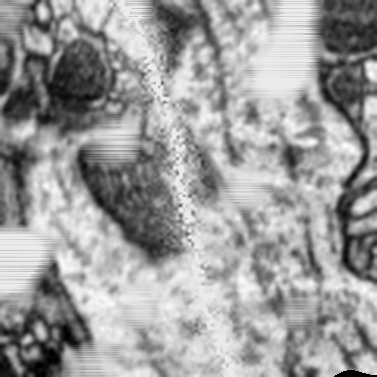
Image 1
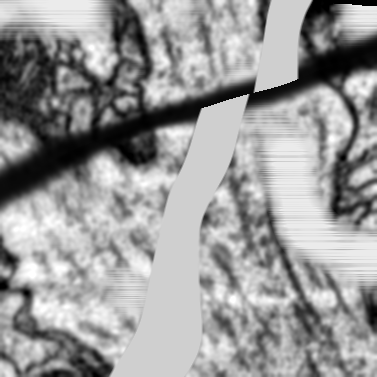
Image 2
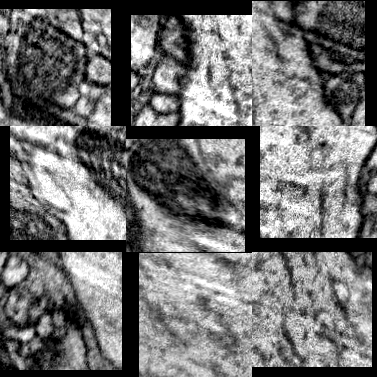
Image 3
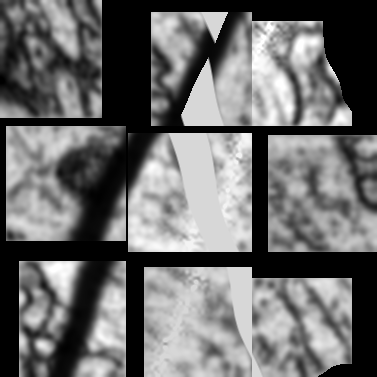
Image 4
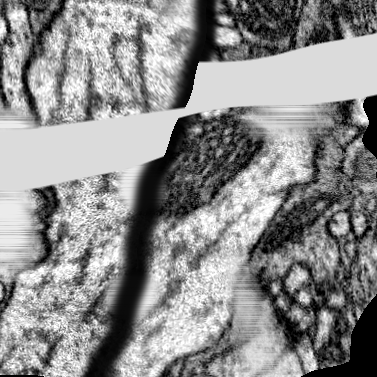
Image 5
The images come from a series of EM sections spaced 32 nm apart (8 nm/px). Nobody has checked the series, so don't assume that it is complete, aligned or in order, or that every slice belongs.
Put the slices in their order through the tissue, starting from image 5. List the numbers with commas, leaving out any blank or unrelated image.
5, 1, 3, 2, 4

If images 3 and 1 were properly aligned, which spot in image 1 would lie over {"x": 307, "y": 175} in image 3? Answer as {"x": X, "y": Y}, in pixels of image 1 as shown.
{"x": 291, "y": 187}

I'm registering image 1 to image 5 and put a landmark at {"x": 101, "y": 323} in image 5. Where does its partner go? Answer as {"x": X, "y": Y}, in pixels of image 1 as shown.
{"x": 304, "y": 343}

